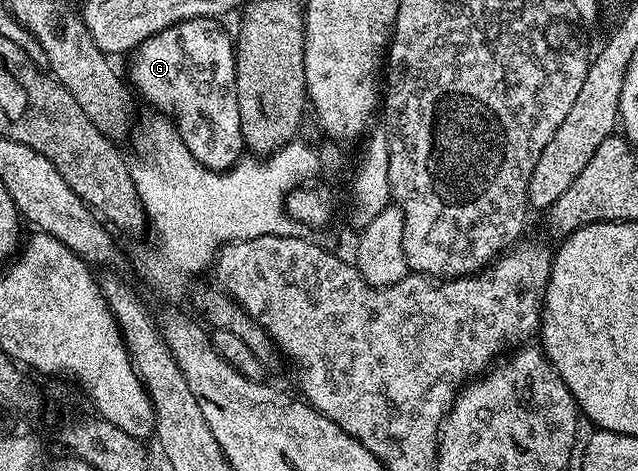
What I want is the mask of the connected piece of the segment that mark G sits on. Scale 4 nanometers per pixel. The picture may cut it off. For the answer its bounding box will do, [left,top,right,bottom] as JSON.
[129,16,244,171]

